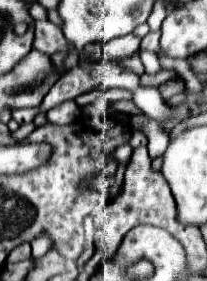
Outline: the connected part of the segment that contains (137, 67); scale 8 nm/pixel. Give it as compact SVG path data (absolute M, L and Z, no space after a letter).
M139 52L133 54L130 58L122 62L121 65L124 66L127 70L134 72L138 76L145 72L144 66L139 57Z

